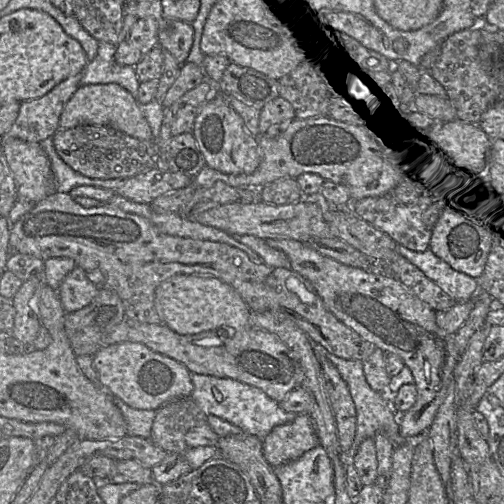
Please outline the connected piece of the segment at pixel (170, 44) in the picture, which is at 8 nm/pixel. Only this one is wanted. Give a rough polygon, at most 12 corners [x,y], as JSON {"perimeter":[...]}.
{"perimeter":[[163,17],[159,45],[182,65],[194,40],[192,23]]}

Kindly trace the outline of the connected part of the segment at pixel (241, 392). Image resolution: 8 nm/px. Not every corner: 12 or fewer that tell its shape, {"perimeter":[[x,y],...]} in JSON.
{"perimeter":[[191,373],[191,398],[259,439],[297,415],[241,381]]}

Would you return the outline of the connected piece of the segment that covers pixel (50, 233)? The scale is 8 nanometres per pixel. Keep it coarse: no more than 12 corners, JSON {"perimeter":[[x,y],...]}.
{"perimeter":[[54,192],[10,226],[11,252],[103,274],[125,317],[162,323],[156,288],[211,275],[329,353],[376,348],[291,268],[161,233]]}

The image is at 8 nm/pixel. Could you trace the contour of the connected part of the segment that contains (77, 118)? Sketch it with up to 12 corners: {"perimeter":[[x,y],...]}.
{"perimeter":[[115,83],[80,86],[59,129],[105,125],[154,140],[142,105]]}

